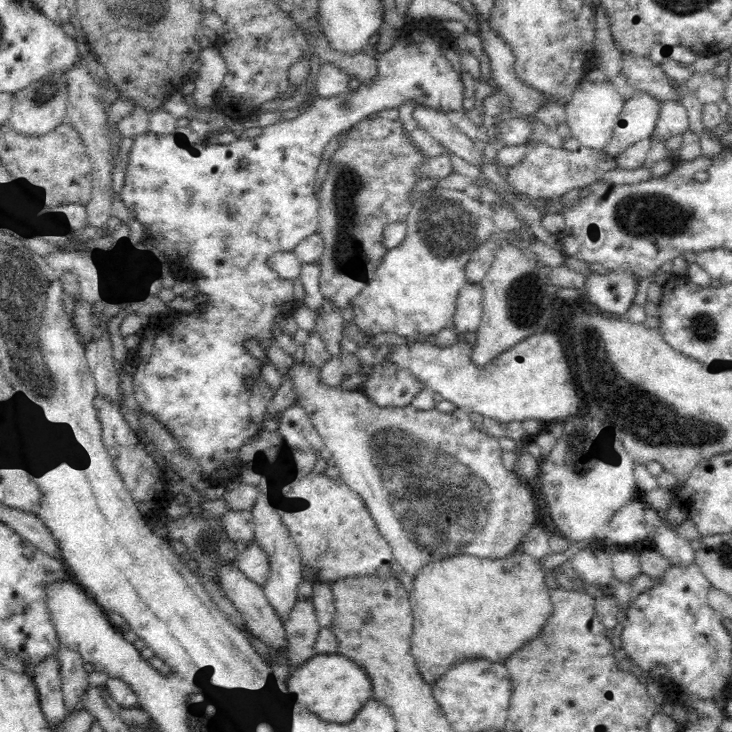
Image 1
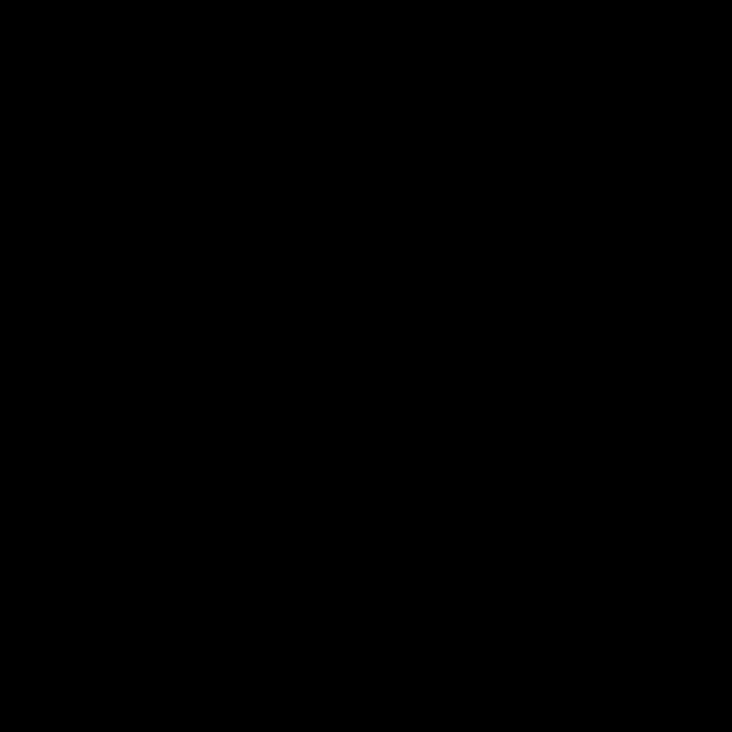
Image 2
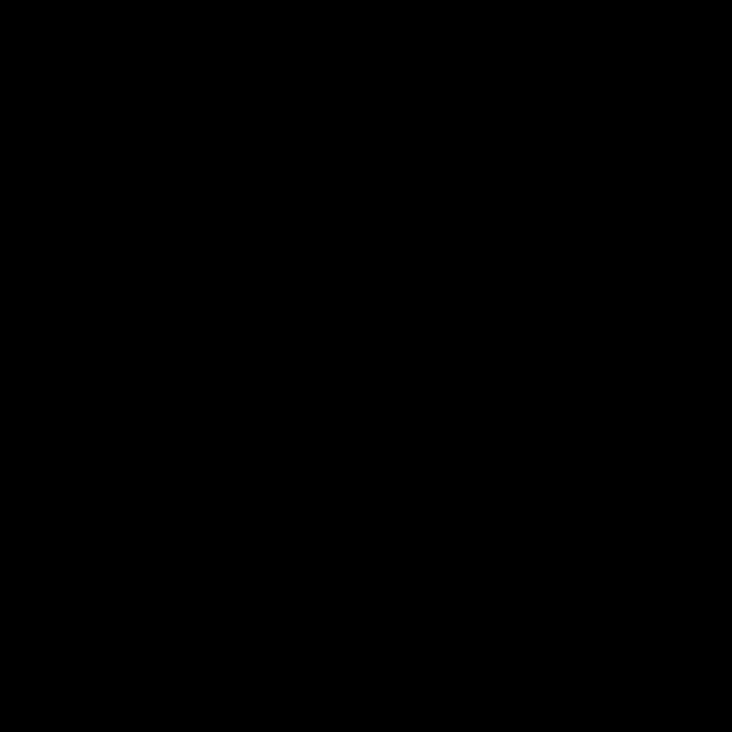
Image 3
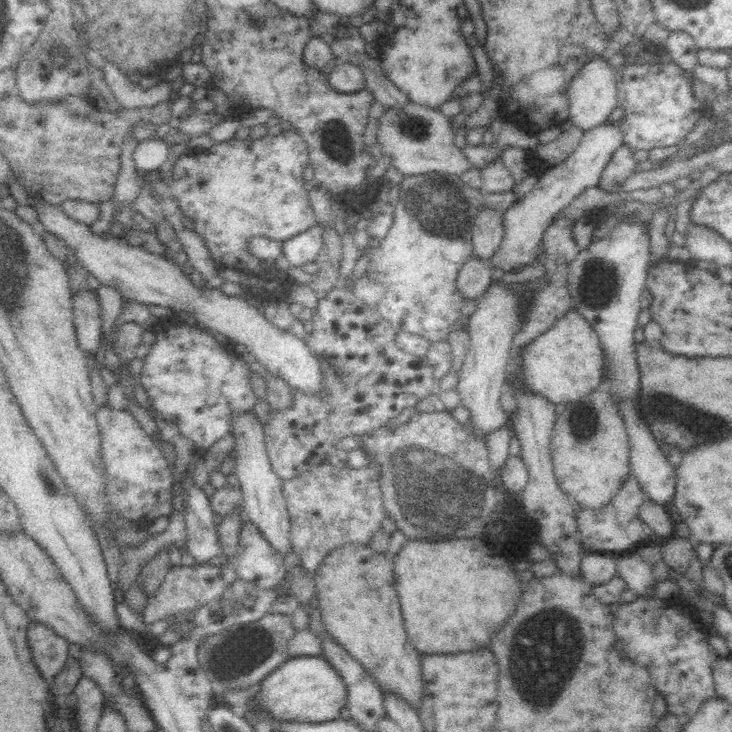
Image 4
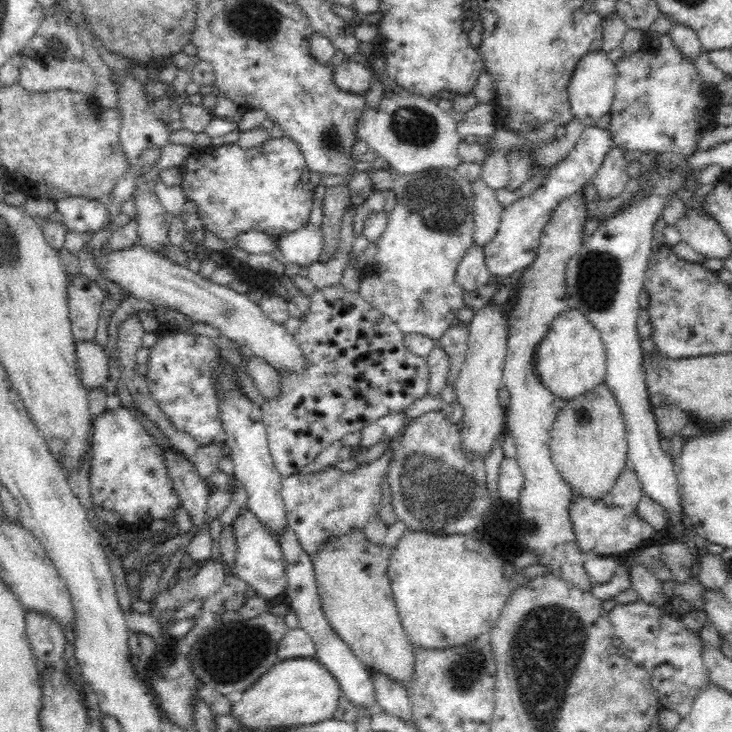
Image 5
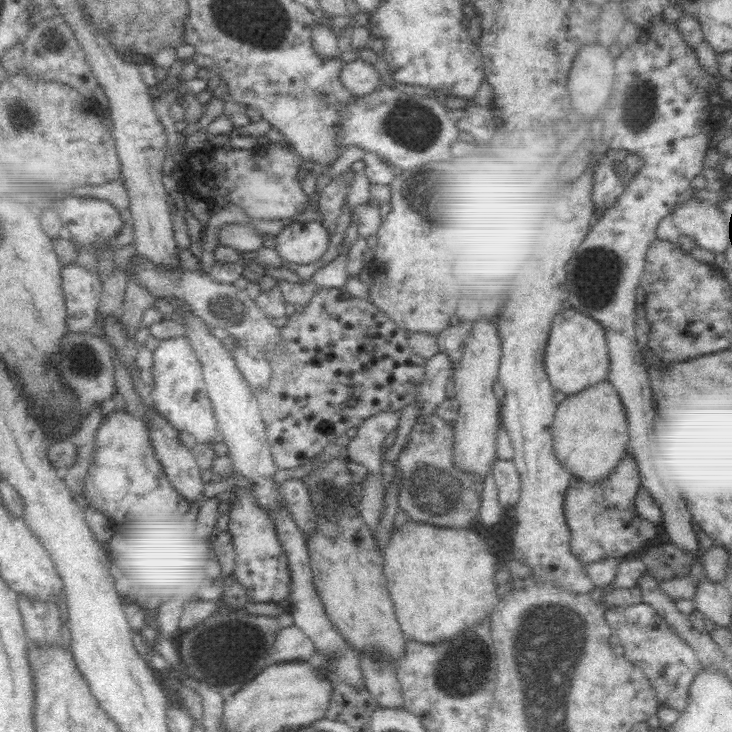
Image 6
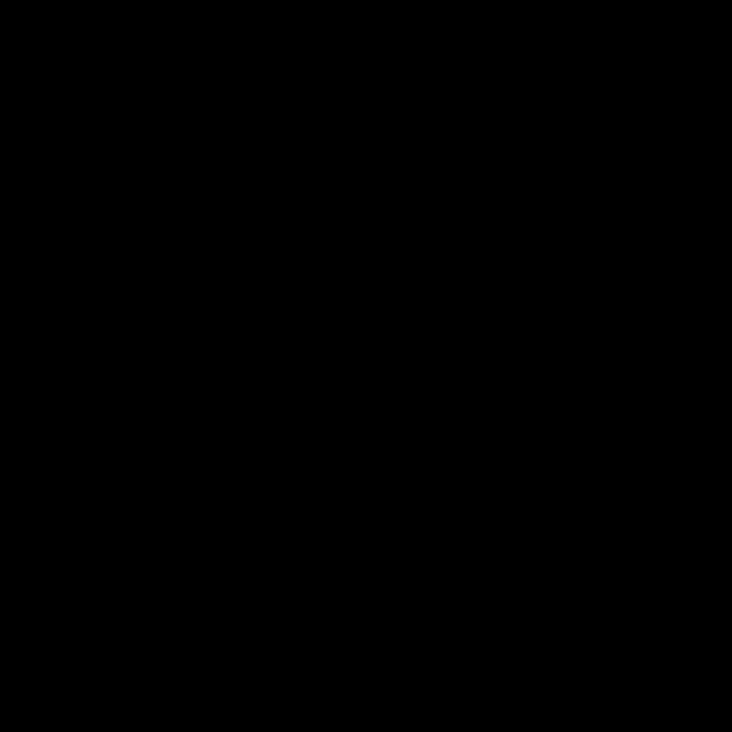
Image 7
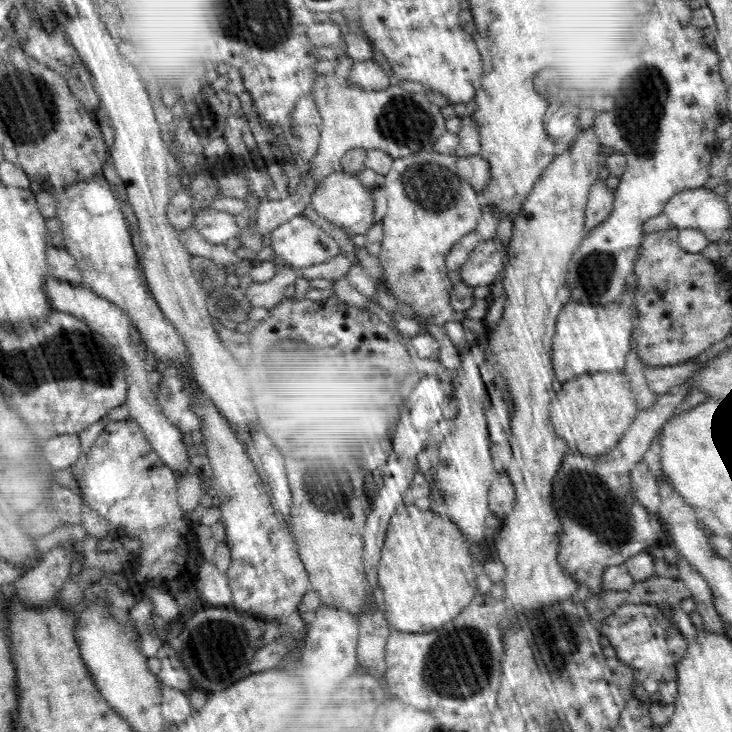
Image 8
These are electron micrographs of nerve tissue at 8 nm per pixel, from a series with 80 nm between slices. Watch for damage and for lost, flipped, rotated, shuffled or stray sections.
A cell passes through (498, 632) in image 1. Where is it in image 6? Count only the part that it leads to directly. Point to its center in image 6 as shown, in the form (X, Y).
(442, 580)

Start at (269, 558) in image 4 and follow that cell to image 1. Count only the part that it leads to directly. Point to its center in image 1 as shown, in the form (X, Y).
(254, 562)

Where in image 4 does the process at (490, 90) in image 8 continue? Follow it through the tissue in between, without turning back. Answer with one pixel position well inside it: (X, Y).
(541, 29)

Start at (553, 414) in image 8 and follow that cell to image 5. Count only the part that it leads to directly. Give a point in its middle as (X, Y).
(589, 439)

